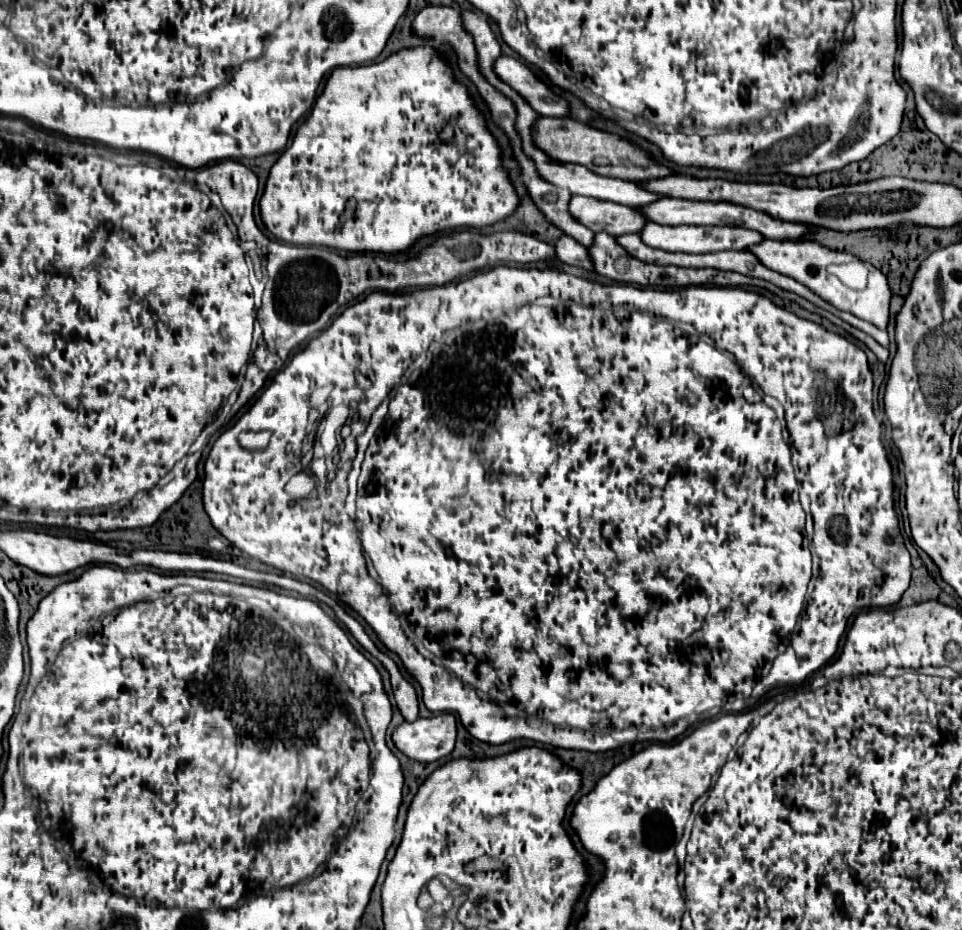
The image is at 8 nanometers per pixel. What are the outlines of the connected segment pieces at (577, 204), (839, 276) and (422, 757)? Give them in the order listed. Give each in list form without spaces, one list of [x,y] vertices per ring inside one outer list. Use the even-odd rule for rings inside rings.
[[[573,196],[569,212],[593,232],[609,232],[613,236],[639,232],[647,222],[643,212],[637,208],[607,200],[591,200],[587,196]]]
[[[763,240],[761,244],[755,244],[751,252],[775,272],[783,276],[793,276],[801,284],[809,286],[813,292],[817,292],[823,300],[831,302],[835,308],[855,314],[861,320],[867,320],[879,328],[887,328],[889,324],[889,302],[891,302],[891,290],[887,284],[887,278],[883,272],[857,260],[851,254],[831,250],[817,242],[779,242],[779,240]]]
[[[437,714],[403,722],[393,732],[395,746],[417,762],[435,762],[447,756],[455,746],[457,724],[453,714]]]

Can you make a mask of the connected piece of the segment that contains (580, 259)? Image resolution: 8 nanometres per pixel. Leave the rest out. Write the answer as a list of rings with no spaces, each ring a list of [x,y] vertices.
[[[563,236],[555,242],[555,250],[557,250],[557,258],[565,264],[571,264],[571,266],[581,266],[585,270],[595,270],[593,266],[593,260],[587,252],[587,246],[575,242],[575,238],[571,236]]]

